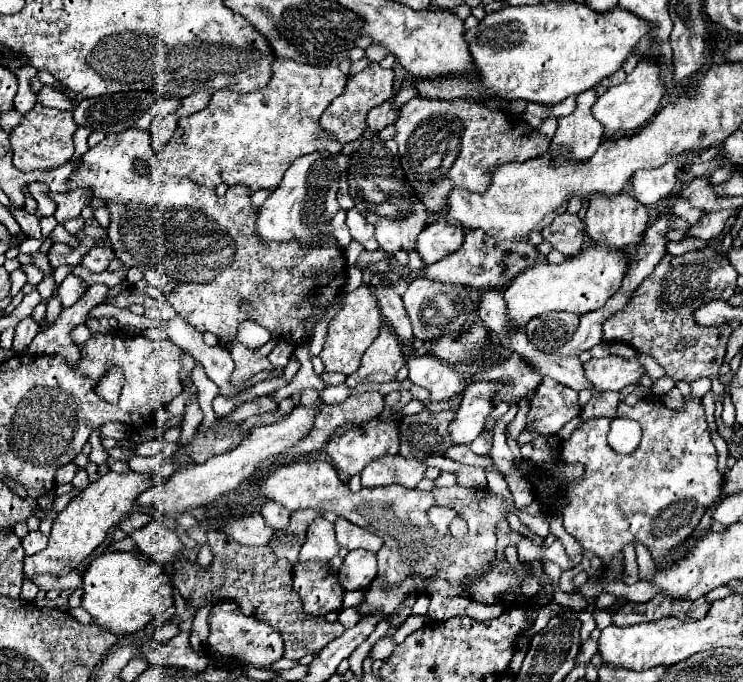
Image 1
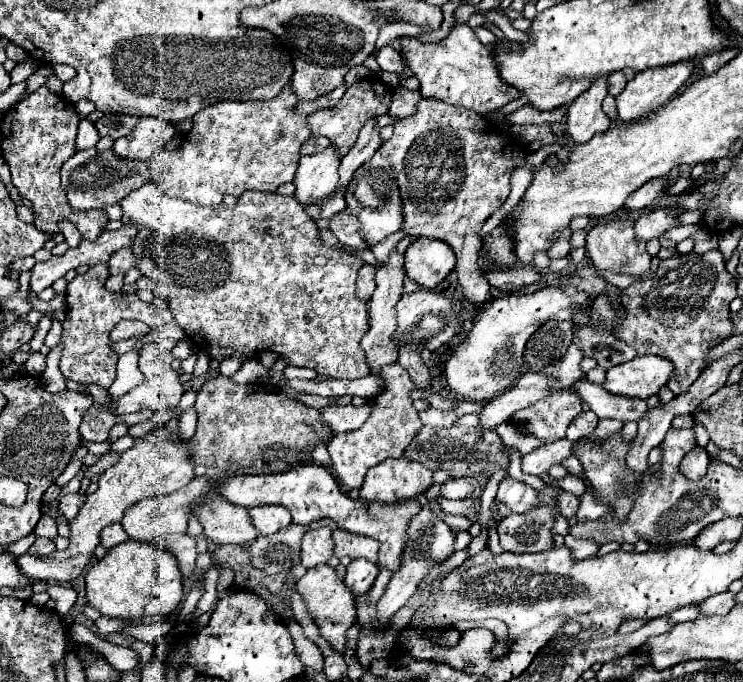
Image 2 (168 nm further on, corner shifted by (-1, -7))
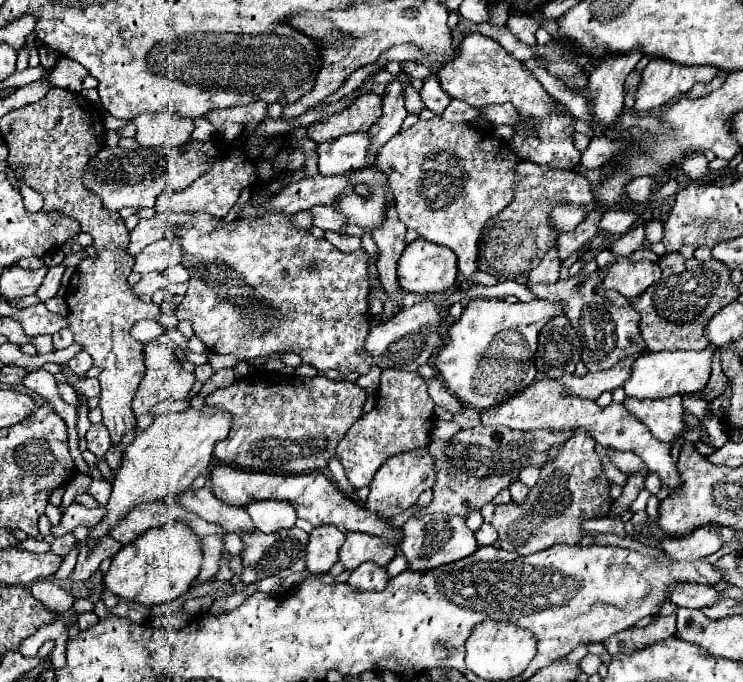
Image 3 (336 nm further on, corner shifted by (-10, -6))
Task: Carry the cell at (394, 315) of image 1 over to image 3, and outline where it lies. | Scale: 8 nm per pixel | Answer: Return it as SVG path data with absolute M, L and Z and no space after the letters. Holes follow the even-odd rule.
M437 377L427 379L427 385L429 385L429 395L437 407L449 411L451 415L455 415L455 413L459 413L459 409L463 409L463 405L457 401L457 397L447 393L447 389L441 385L441 381Z

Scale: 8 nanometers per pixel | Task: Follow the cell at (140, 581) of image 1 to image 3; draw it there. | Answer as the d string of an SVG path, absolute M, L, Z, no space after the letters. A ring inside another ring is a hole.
M173 519L163 527L145 531L133 543L119 549L105 575L105 589L121 599L147 607L161 605L165 601L177 599L191 587L193 579L199 575L201 561L203 549L199 537L185 521Z

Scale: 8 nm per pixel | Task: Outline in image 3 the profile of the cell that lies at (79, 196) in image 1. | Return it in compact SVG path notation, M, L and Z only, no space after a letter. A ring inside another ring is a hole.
M103 147L95 159L89 161L83 185L101 197L103 205L111 211L123 207L155 207L155 199L163 191L183 191L209 167L209 155L203 151L183 147L139 147L139 149L109 149Z

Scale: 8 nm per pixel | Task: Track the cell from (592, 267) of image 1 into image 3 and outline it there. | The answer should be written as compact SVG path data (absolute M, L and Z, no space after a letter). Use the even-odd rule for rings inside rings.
M473 299L463 309L461 317L449 327L443 347L435 355L435 367L441 373L449 391L453 391L453 395L457 395L457 399L463 405L467 403L473 409L485 411L489 407L505 403L507 399L511 399L511 395L517 395L519 391L527 389L535 381L537 369L533 365L533 357L537 351L537 335L549 319L561 313L563 309L559 303L551 303L545 299L537 299L529 303L515 303L515 305L509 305L499 299Z

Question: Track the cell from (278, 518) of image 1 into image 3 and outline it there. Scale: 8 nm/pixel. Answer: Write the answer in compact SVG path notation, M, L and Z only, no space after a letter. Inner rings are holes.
M259 501L245 507L255 529L263 533L275 533L279 529L289 529L295 525L297 515L287 501Z

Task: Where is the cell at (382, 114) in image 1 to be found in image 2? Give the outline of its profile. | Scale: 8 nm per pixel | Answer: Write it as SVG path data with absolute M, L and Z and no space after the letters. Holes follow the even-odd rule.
M404 86L396 88L394 102L392 102L390 110L388 110L388 116L394 116L394 118L406 118L406 116L410 116L412 112L416 112L418 100L422 100L422 94L418 90L410 92Z

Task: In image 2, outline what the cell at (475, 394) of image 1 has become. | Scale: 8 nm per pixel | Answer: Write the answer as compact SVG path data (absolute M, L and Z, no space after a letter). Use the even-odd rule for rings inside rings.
M536 372L520 376L516 386L500 392L498 396L494 396L494 400L488 400L482 406L482 412L478 414L478 426L482 430L494 430L496 426L504 424L514 412L548 396L548 384L550 380Z

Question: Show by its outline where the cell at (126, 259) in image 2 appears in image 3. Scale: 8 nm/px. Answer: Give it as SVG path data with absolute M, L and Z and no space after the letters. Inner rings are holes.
M163 237L151 245L147 245L143 249L143 253L139 253L135 257L135 269L137 273L149 273L149 271L163 271L169 265L177 265L183 257L179 239L171 239L171 237Z

